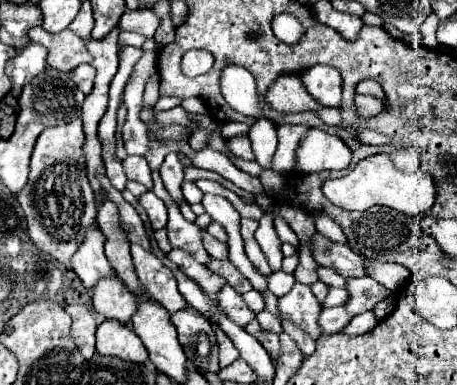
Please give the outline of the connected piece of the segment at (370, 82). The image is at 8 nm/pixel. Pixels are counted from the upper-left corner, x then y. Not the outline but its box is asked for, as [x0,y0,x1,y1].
[356,79,386,103]

